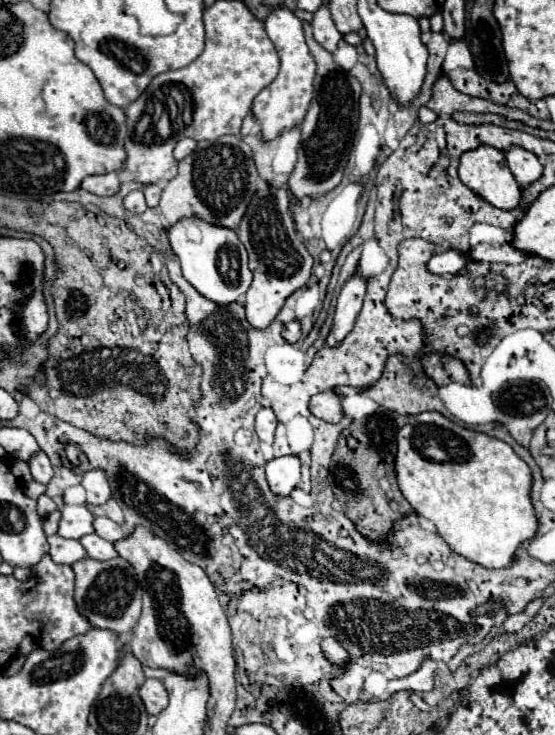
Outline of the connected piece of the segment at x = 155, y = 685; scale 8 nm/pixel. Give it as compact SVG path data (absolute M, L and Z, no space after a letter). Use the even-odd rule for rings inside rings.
M145 679L139 691L149 715L159 715L167 707L167 689L157 679Z

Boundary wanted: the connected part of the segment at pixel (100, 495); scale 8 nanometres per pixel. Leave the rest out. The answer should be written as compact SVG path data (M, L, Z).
M91 469L83 475L83 483L81 483L87 491L87 503L93 505L101 505L111 497L111 487L107 481L107 475L103 473L103 469Z

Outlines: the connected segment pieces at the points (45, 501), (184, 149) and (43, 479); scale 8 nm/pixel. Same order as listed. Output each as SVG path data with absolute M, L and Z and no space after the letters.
M41 495L41 497L37 499L37 513L39 513L41 517L45 517L45 515L49 515L49 513L53 513L53 511L57 511L57 505L51 501L51 497Z
M181 139L181 141L175 145L175 153L173 153L175 159L181 161L183 157L187 157L187 155L195 149L195 145L197 145L197 143L195 143L193 139Z
M43 451L35 453L35 457L31 457L29 467L31 467L31 475L33 475L33 479L39 481L39 483L49 483L49 479L53 477L51 461L49 461L49 457L47 457Z

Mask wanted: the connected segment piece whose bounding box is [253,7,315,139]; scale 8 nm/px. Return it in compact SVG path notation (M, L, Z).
M279 7L273 9L265 19L265 29L269 39L273 41L277 53L279 53L279 73L271 85L267 85L253 101L253 113L263 123L263 139L277 137L283 129L299 125L307 113L307 107L313 97L313 77L315 77L315 61L307 49L301 19L297 19L289 9Z

